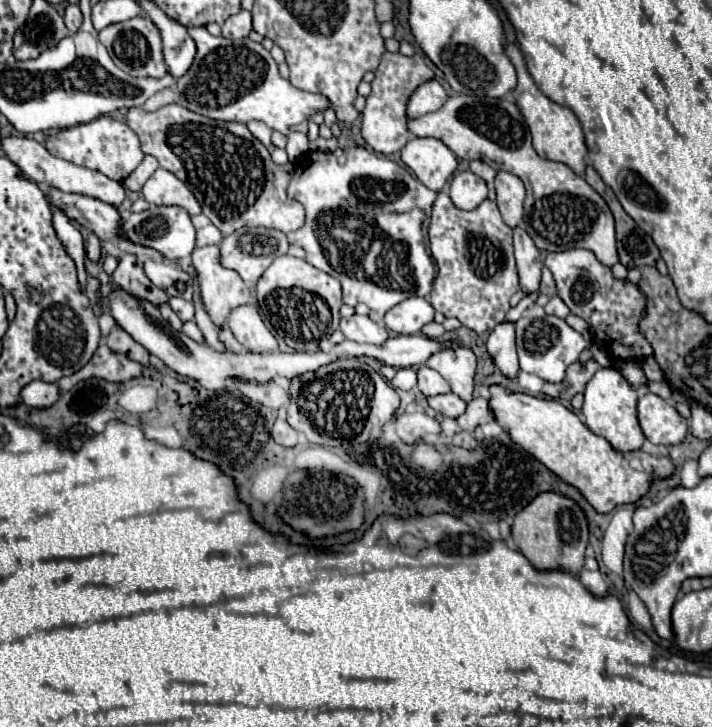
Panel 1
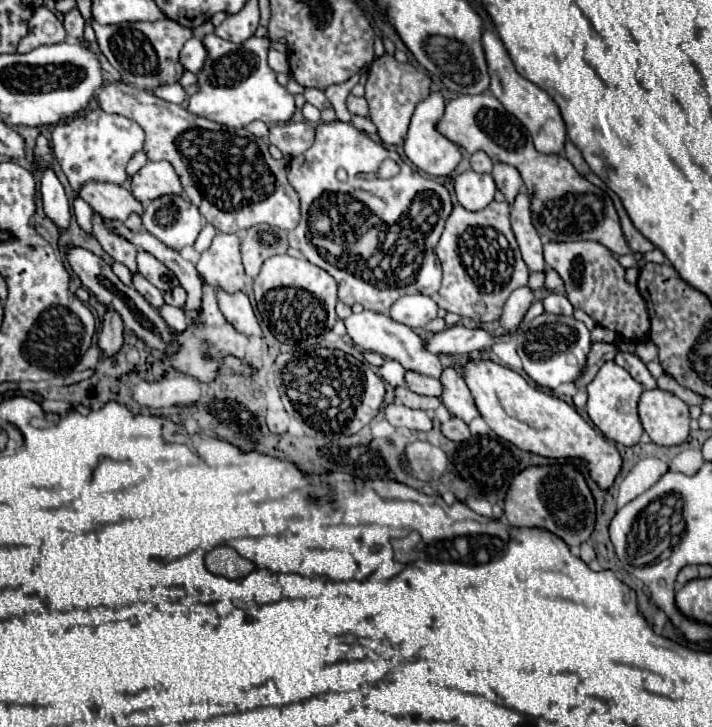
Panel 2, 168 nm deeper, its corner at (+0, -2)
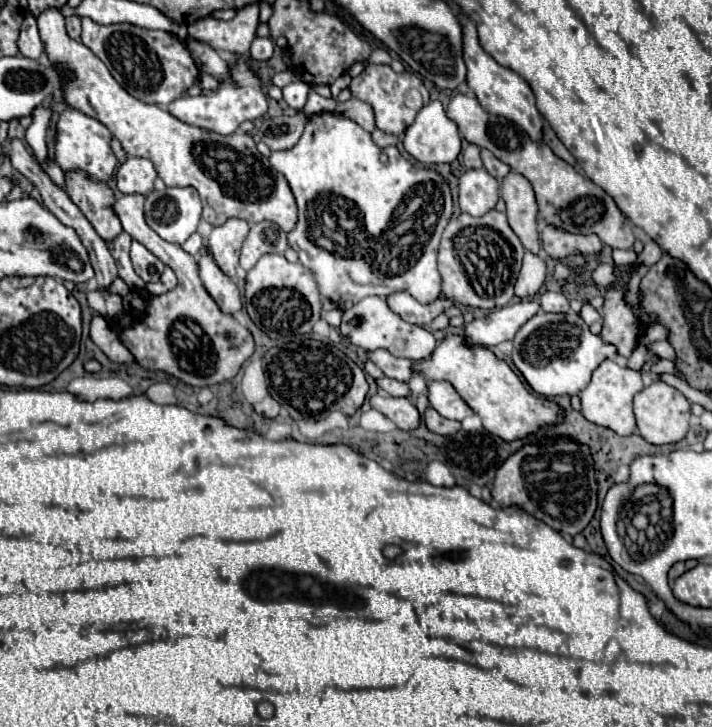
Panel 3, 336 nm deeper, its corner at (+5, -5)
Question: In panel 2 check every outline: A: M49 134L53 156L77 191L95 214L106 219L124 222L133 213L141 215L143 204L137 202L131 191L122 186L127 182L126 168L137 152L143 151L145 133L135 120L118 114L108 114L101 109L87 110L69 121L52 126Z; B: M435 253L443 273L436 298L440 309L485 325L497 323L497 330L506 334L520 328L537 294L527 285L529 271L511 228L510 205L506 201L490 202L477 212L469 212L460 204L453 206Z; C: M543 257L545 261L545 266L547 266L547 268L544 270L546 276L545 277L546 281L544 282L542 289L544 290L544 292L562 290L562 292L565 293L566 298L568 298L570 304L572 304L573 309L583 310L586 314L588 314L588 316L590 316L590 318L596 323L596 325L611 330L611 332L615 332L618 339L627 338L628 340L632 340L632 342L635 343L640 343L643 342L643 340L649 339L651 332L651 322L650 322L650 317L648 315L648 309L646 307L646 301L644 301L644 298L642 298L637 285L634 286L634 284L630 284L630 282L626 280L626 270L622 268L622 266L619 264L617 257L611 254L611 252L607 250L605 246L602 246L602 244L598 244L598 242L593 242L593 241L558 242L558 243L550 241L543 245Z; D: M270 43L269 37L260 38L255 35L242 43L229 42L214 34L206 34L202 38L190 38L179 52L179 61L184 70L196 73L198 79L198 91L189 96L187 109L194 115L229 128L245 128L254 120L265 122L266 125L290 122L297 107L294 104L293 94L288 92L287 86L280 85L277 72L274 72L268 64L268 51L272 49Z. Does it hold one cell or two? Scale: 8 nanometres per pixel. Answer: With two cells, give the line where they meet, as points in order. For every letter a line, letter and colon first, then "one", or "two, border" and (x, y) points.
A: two, border (121, 185), (103, 180), (91, 180), (86, 181), (77, 191)
B: two, border (526, 285), (518, 287), (505, 300), (497, 322)
C: two, border (547, 267), (550, 267), (562, 280), (562, 289)
D: two, border (201, 38), (206, 56), (197, 73)

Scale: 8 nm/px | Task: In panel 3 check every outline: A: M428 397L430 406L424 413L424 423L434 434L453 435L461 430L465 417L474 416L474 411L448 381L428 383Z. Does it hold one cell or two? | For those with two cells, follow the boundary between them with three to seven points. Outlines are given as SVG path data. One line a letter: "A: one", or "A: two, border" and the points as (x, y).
A: two, border (429, 406), (432, 406), (446, 418), (460, 422)

